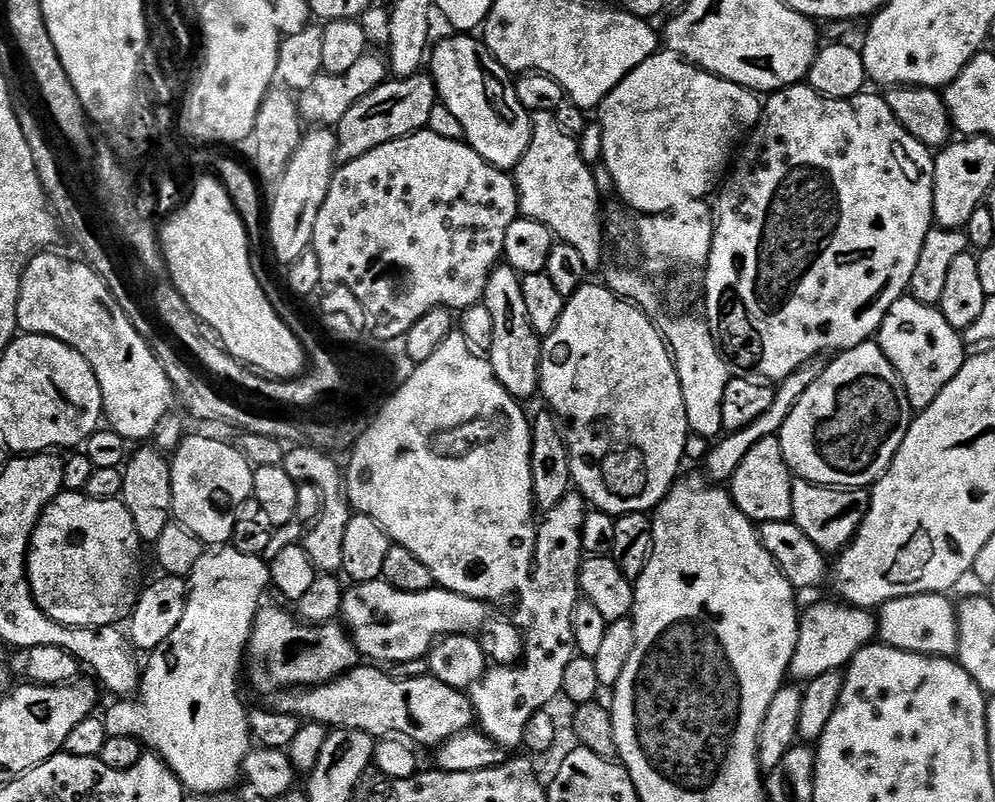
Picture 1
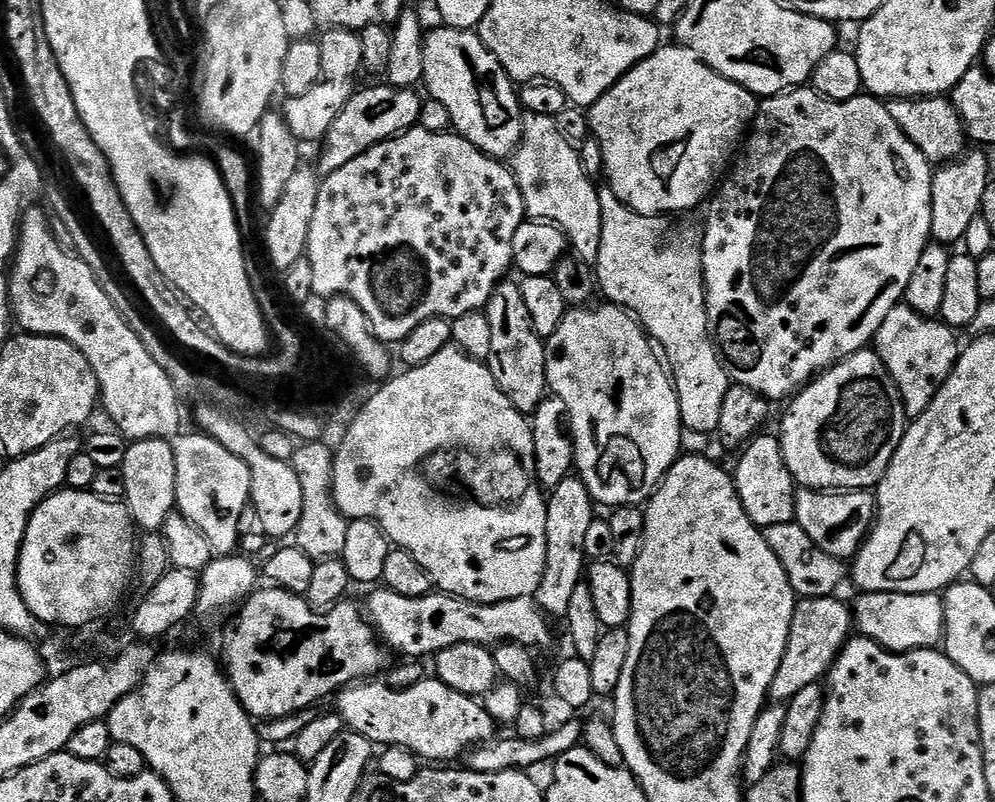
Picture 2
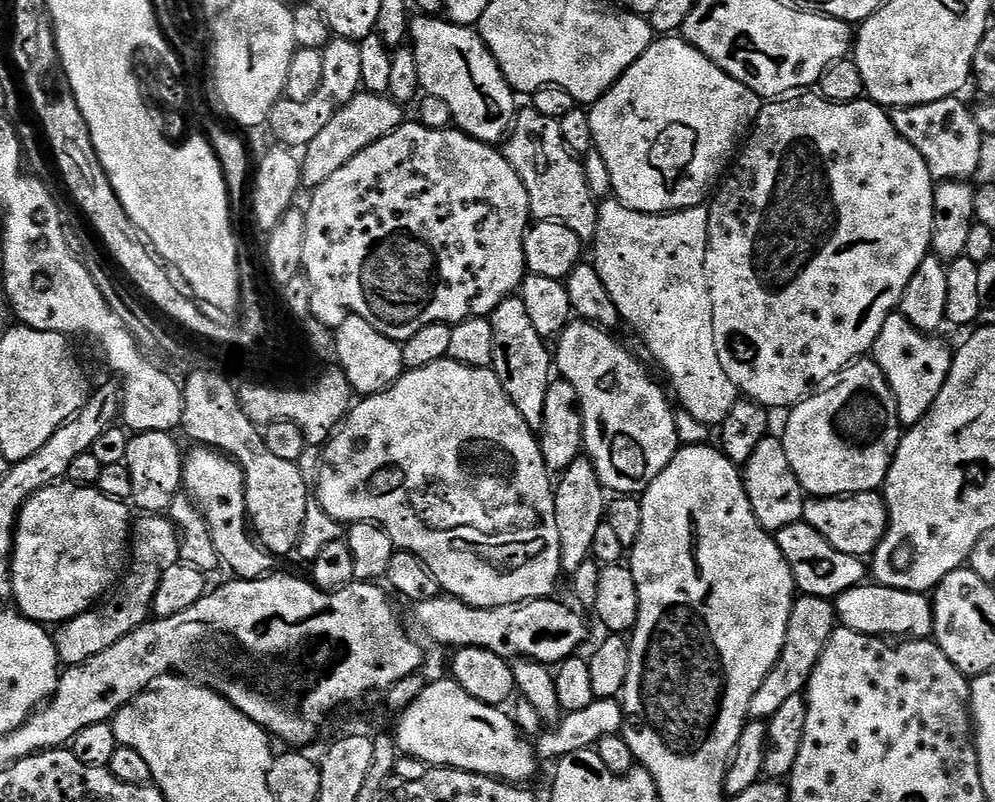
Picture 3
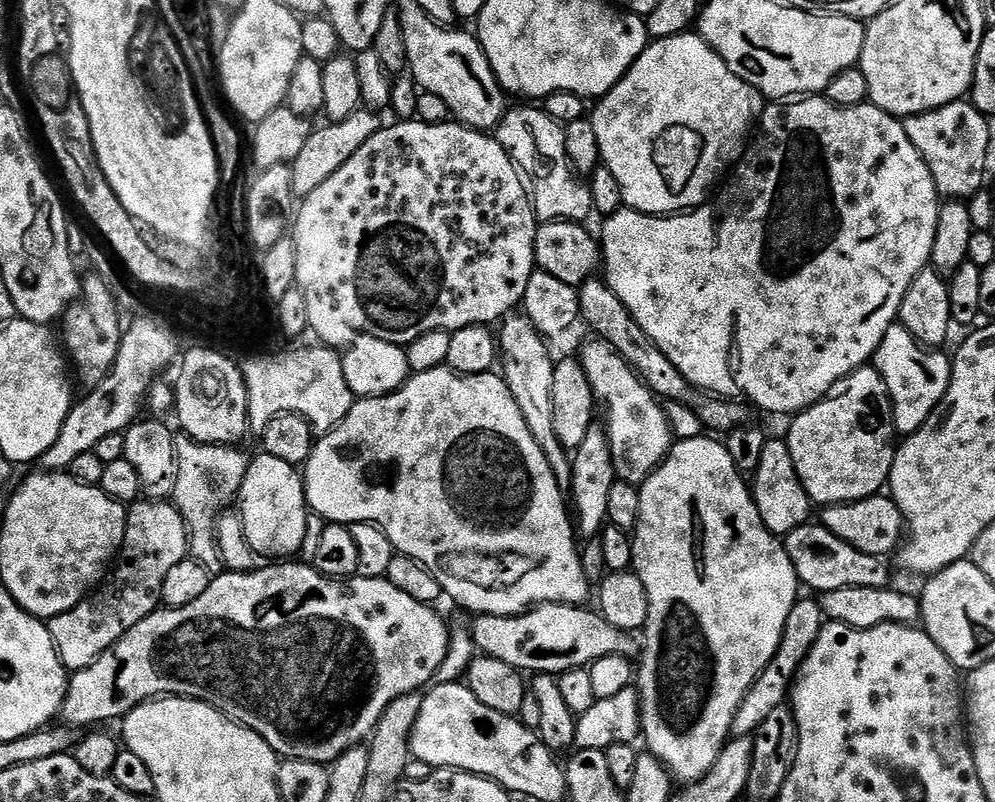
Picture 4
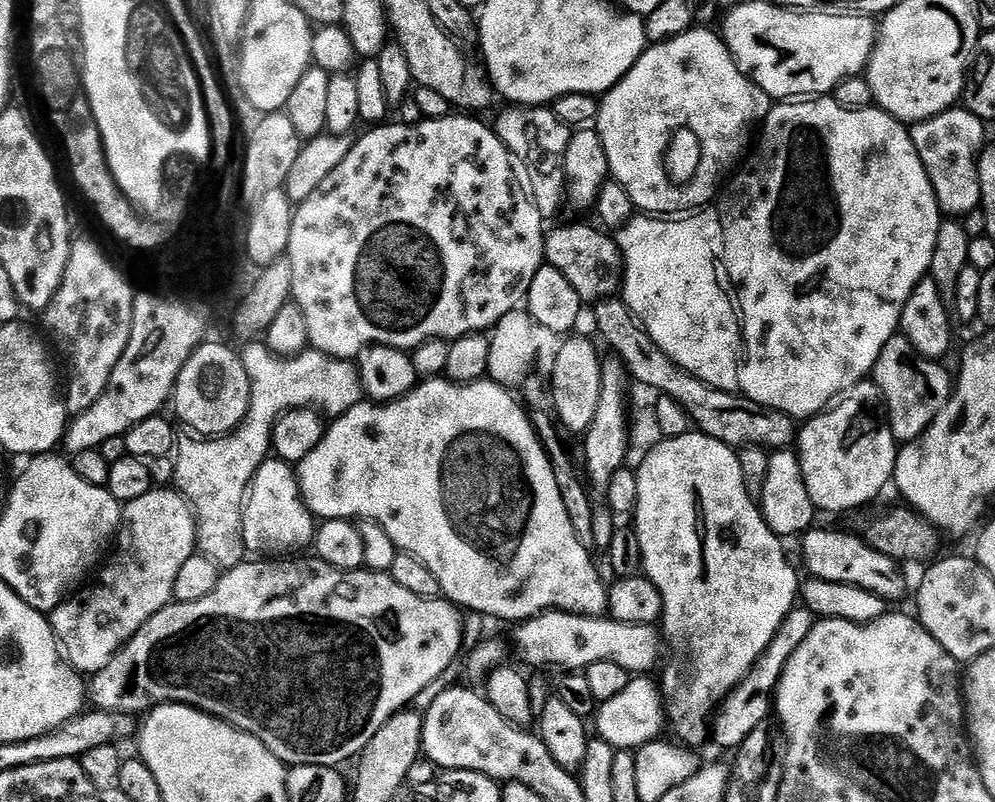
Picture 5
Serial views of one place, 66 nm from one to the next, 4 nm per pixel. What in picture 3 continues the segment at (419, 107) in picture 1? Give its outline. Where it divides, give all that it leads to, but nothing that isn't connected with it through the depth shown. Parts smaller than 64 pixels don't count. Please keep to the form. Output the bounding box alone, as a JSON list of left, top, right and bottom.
[300,90,405,190]

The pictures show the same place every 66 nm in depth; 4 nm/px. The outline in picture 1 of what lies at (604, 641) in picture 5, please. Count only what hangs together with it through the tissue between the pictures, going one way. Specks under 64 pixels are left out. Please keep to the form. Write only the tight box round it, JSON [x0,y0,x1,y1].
[340,578,486,666]

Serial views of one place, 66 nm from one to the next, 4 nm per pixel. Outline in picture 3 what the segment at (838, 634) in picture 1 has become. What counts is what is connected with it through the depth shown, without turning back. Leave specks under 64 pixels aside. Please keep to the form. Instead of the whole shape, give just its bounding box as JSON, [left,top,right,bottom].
[750,595,838,722]

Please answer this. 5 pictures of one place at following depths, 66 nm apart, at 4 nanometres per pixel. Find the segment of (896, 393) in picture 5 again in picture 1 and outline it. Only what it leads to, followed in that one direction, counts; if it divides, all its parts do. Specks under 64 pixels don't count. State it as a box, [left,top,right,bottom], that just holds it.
[878,294,966,414]

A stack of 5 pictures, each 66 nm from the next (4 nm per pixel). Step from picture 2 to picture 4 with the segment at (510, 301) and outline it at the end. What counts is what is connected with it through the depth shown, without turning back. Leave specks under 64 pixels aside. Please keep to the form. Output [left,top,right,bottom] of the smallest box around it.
[498,314,572,492]

